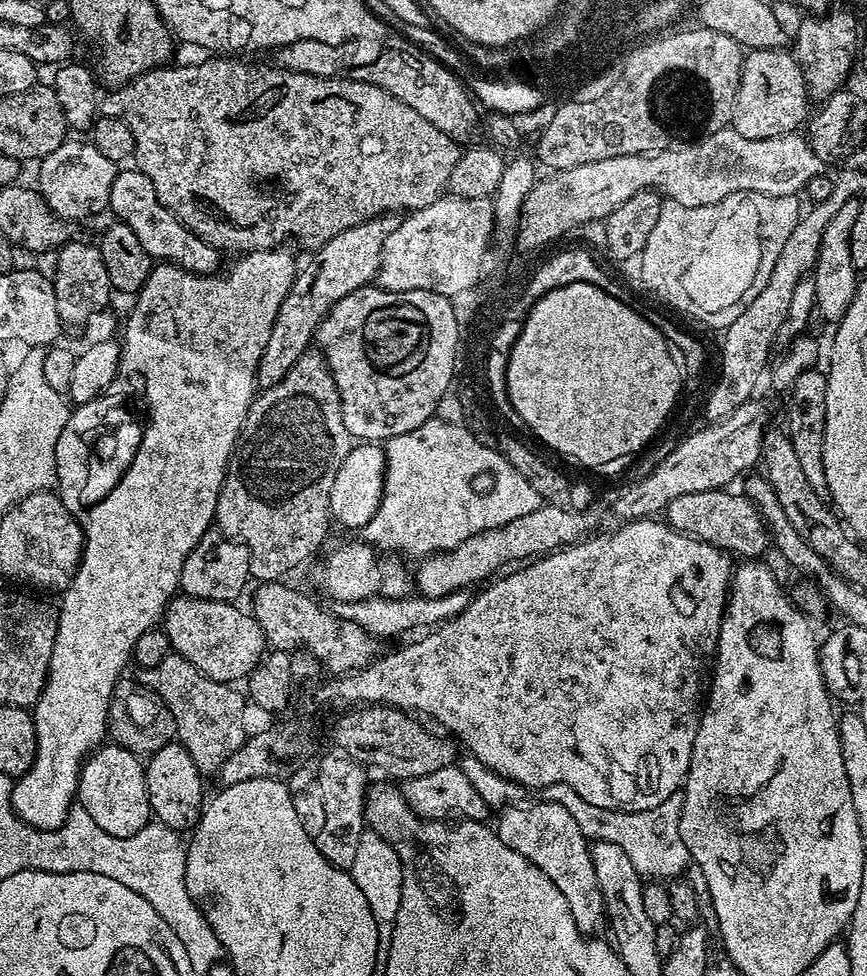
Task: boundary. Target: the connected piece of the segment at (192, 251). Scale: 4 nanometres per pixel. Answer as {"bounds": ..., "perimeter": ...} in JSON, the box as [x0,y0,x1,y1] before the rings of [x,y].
{"bounds":[110,166,222,276],"perimeter":[[[132,166],[125,170],[117,171],[114,186],[110,186],[110,212],[113,212],[119,223],[130,226],[142,242],[146,254],[152,256],[153,261],[175,264],[178,268],[185,268],[188,272],[195,272],[197,276],[207,276],[217,271],[222,253],[214,246],[208,245],[194,235],[182,224],[178,217],[171,212],[158,198],[154,190],[154,182],[146,178],[146,174],[139,167]]]}

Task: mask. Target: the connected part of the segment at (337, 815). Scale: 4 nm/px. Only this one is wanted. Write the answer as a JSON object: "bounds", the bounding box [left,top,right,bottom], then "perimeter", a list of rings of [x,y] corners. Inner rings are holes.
{"bounds":[315,754,370,869],"perimeter":[[[345,754],[324,756],[318,763],[322,782],[322,803],[326,805],[326,826],[315,836],[316,849],[322,858],[329,860],[335,868],[351,869],[358,854],[360,840],[366,831],[364,801],[370,787],[370,779],[364,771],[365,765]]]}

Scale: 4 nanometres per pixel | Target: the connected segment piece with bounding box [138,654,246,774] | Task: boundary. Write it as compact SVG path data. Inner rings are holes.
M169 654L158 662L158 666L145 668L139 673L140 683L147 686L149 692L155 692L170 710L176 723L176 740L194 758L202 774L219 773L220 767L242 746L246 739L244 732L243 695L235 692L232 684L223 684L211 680L192 665L186 658Z

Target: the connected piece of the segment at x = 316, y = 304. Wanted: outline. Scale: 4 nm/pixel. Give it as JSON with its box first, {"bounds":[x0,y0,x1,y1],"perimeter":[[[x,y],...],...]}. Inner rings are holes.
{"bounds":[256,214,398,389],"perimeter":[[[385,214],[374,220],[367,220],[326,242],[321,248],[315,249],[312,264],[316,269],[312,272],[312,277],[297,275],[296,280],[292,283],[292,288],[288,291],[287,298],[282,302],[278,314],[274,318],[274,326],[270,330],[270,342],[262,350],[262,358],[258,362],[256,371],[256,382],[261,389],[273,388],[286,374],[290,374],[290,366],[302,358],[302,354],[309,351],[310,345],[314,340],[314,333],[328,314],[328,309],[332,308],[346,294],[354,290],[371,285],[376,277],[376,271],[380,268],[380,248],[384,244],[384,238],[391,234],[398,223],[397,217],[392,214]]]}

